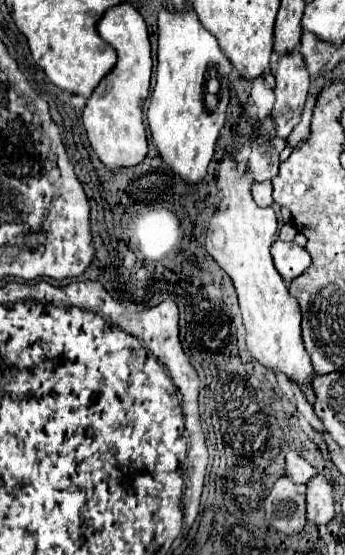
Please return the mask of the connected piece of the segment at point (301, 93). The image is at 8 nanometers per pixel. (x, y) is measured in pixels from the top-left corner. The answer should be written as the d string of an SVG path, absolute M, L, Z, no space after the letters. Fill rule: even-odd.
M295 49L295 55L279 57L279 65L275 71L275 105L271 111L277 137L285 139L293 127L301 121L301 113L307 101L309 91L309 75L303 67L303 59Z

